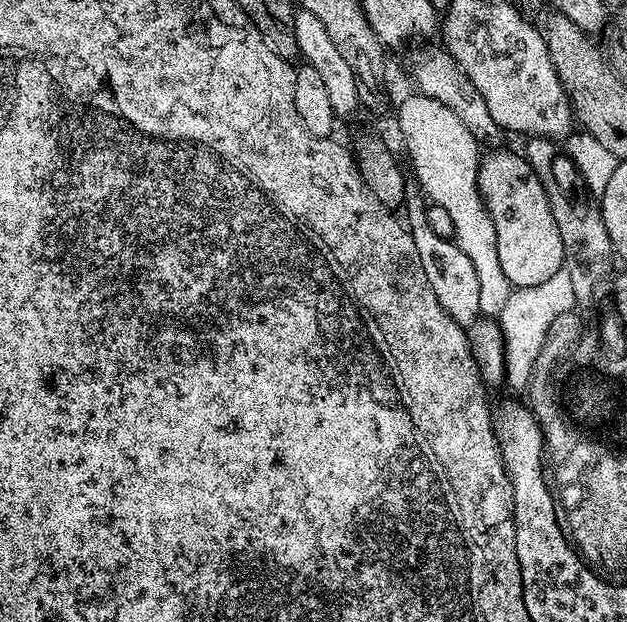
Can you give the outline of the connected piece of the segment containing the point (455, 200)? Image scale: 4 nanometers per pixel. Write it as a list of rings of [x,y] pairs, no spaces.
[[[411,93],[398,107],[398,127],[402,130],[402,139],[406,142],[406,153],[414,162],[414,175],[423,196],[431,204],[448,209],[452,217],[455,233],[453,240],[460,249],[464,249],[468,261],[472,261],[472,269],[476,269],[476,277],[480,281],[480,309],[487,317],[497,317],[504,309],[505,303],[511,293],[511,285],[508,277],[504,277],[504,269],[500,269],[500,252],[496,250],[496,225],[492,225],[492,217],[486,208],[486,202],[478,188],[478,165],[480,162],[480,140],[474,136],[448,109],[448,105],[440,105],[440,101],[432,101],[427,95]]]

